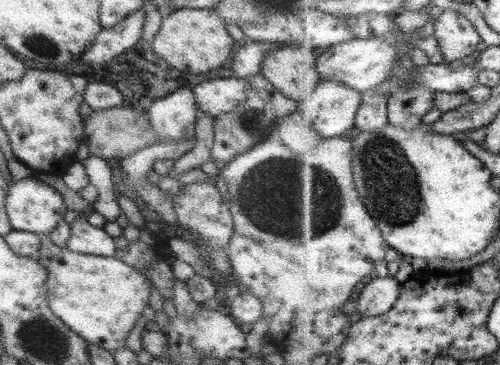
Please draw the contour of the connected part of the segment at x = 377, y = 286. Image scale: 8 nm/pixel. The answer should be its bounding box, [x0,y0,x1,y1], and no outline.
[357,277,404,318]

